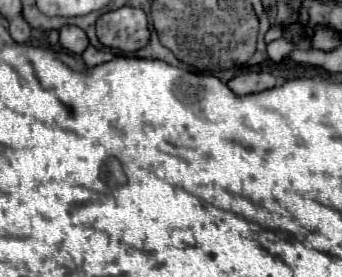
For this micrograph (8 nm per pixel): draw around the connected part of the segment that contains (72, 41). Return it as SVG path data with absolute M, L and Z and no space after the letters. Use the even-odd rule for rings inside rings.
M66 25L60 29L60 45L74 55L82 55L84 49L90 45L90 41L88 41L88 35L80 27Z

